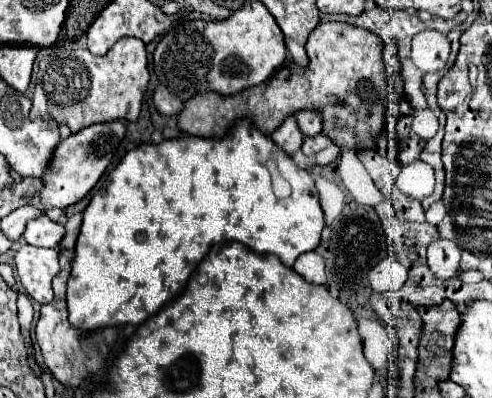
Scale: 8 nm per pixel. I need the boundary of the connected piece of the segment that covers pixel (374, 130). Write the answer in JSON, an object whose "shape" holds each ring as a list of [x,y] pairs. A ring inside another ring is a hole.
{"shape":[[[319,23],[317,29],[309,35],[307,41],[307,55],[309,55],[309,67],[299,69],[293,61],[285,63],[269,83],[263,83],[253,89],[245,89],[237,95],[223,97],[219,93],[199,93],[191,101],[185,103],[185,109],[179,115],[179,129],[183,129],[189,135],[199,135],[199,137],[225,137],[229,135],[231,127],[241,121],[249,119],[253,121],[255,127],[261,129],[261,133],[271,135],[289,115],[301,111],[301,109],[311,109],[321,113],[323,119],[323,133],[339,147],[339,149],[375,149],[377,147],[377,137],[383,133],[383,121],[385,121],[385,111],[387,103],[393,99],[391,95],[391,85],[385,75],[385,63],[383,63],[383,39],[367,29],[349,25],[349,23]]]}

